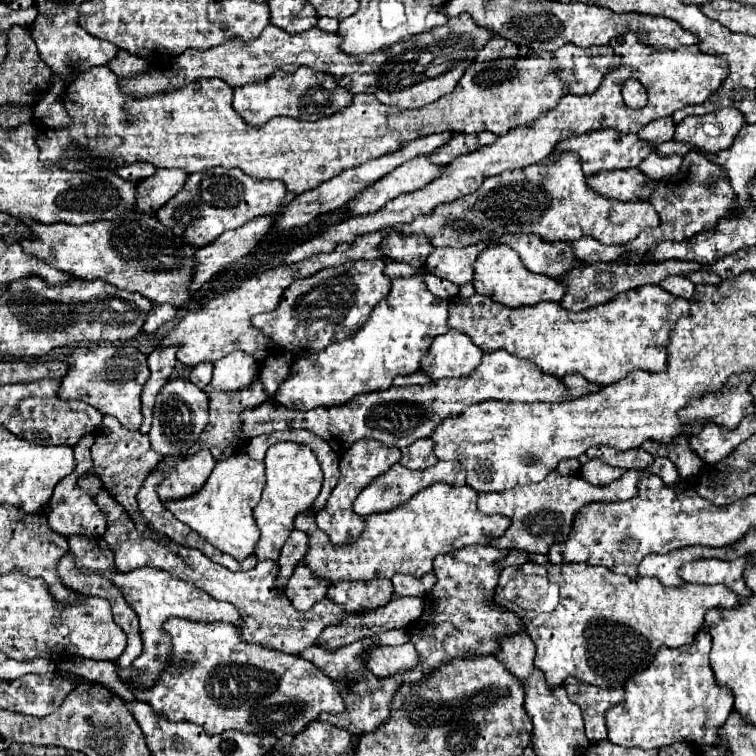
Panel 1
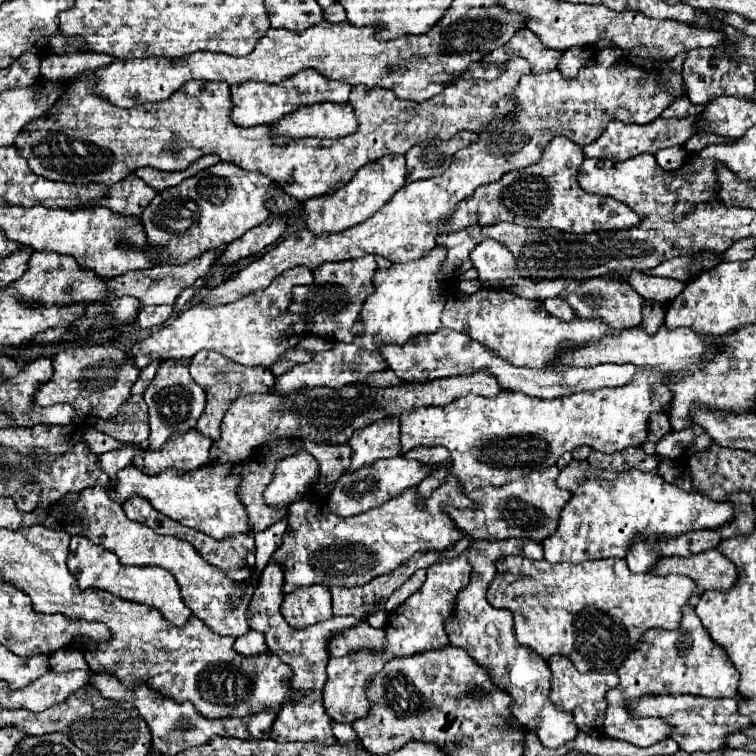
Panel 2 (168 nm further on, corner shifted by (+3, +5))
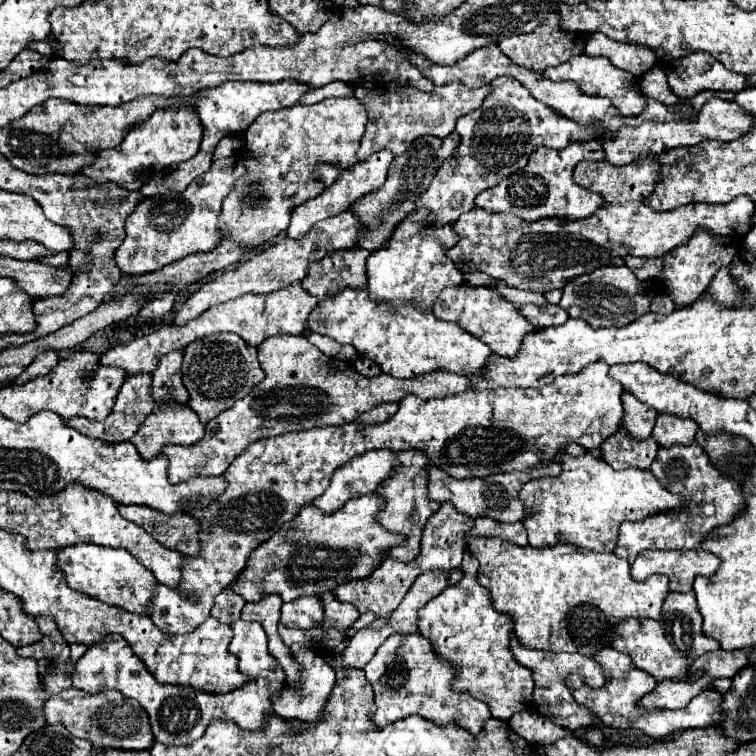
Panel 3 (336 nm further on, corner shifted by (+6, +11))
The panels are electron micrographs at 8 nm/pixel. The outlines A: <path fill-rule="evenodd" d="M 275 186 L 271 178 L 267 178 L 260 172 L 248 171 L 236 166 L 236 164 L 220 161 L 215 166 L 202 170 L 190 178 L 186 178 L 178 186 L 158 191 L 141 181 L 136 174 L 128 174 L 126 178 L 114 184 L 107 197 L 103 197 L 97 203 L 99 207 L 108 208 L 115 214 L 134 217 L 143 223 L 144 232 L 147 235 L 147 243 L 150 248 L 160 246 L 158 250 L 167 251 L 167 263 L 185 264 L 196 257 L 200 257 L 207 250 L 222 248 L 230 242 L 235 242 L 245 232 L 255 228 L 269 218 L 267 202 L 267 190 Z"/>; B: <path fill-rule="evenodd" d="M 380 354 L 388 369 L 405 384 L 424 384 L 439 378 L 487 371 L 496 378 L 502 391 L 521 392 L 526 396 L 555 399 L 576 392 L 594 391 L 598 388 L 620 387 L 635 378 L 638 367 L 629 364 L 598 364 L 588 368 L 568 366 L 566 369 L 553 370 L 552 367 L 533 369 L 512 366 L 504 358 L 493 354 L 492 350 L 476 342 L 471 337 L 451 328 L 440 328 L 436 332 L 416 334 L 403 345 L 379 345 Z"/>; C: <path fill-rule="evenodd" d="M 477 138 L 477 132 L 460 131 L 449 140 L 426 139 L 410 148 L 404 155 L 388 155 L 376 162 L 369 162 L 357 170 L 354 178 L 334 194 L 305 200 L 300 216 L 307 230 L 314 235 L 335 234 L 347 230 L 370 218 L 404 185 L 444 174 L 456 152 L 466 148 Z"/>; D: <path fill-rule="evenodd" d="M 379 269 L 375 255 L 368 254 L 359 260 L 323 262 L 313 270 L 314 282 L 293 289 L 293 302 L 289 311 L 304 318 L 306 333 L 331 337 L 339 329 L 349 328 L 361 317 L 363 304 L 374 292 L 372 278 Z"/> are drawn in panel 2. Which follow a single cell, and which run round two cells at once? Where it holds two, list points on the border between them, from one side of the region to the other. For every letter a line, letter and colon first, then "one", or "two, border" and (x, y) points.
A: two, border (159, 191), (144, 208), (139, 219)
B: one
C: two, border (403, 155), (406, 166), (405, 184)
D: one

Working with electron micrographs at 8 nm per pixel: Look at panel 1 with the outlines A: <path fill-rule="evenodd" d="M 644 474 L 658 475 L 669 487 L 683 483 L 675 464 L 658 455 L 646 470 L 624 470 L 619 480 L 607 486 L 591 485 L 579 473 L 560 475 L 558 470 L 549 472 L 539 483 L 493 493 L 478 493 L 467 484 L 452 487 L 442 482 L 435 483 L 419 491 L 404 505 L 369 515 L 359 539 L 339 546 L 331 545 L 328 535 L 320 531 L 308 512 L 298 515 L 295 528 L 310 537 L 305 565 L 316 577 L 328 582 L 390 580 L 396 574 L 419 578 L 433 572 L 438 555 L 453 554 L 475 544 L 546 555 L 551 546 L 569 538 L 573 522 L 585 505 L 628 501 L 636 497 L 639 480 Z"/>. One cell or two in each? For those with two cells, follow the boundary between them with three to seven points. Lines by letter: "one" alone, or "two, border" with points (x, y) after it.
A: two, border (478, 493), (476, 504), (482, 511), (504, 514), (511, 522), (500, 537), (489, 543)

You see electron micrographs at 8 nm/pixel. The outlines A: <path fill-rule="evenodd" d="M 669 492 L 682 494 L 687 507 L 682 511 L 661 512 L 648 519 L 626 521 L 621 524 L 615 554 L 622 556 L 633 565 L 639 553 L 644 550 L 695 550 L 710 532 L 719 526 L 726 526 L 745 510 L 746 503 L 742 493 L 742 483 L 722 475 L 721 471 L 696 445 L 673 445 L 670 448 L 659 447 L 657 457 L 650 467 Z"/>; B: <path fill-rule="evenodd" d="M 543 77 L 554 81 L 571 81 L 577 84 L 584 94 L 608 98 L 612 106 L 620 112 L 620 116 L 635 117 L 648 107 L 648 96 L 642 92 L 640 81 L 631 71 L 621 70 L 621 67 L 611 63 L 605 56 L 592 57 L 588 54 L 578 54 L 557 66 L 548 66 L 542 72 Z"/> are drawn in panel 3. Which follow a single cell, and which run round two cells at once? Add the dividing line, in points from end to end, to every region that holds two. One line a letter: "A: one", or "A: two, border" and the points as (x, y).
A: one
B: one

